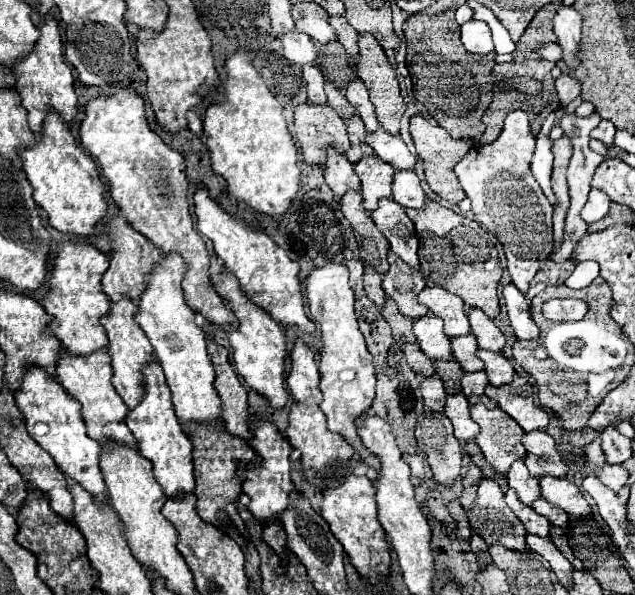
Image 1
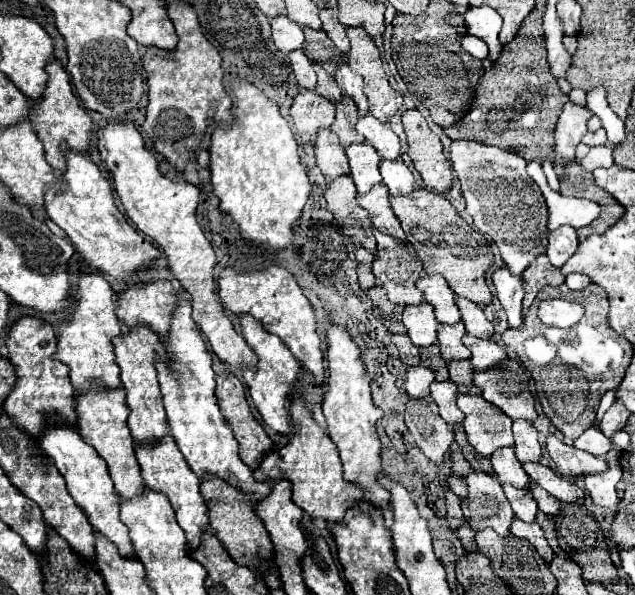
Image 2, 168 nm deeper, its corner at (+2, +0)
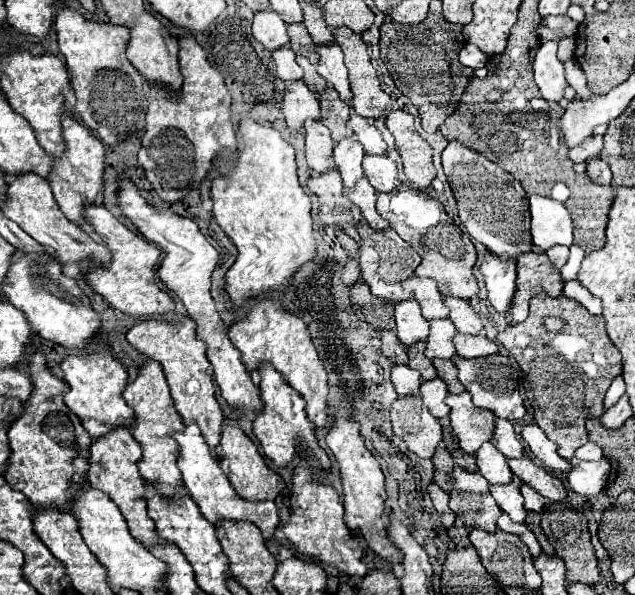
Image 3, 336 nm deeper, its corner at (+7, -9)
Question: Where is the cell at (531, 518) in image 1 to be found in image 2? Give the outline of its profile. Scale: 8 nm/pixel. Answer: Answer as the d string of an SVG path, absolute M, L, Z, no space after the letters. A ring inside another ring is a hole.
M503 485L503 491L511 503L511 509L515 513L515 517L519 517L521 521L535 521L537 515L537 501L533 501L529 489L517 489L513 485Z

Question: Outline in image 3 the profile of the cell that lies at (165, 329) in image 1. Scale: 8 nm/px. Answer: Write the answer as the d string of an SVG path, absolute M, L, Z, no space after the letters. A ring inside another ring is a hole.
M190 422L184 426L184 430L180 432L174 432L172 438L178 442L178 468L182 472L182 478L184 478L184 486L188 488L192 500L200 506L202 510L202 516L210 522L218 522L218 520L248 520L248 522L254 522L262 536L264 538L274 538L274 532L276 532L276 526L280 524L280 518L278 518L278 508L272 500L264 502L264 500L258 500L258 502L252 502L252 500L246 500L242 498L234 486L230 484L228 476L220 470L220 462L210 454L210 448L200 432L200 426L196 422Z

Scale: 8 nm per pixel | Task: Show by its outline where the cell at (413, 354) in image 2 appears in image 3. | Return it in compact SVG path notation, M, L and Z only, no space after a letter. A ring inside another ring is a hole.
M382 332L382 354L392 362L392 364L408 364L408 354L404 344L398 342L394 332Z

